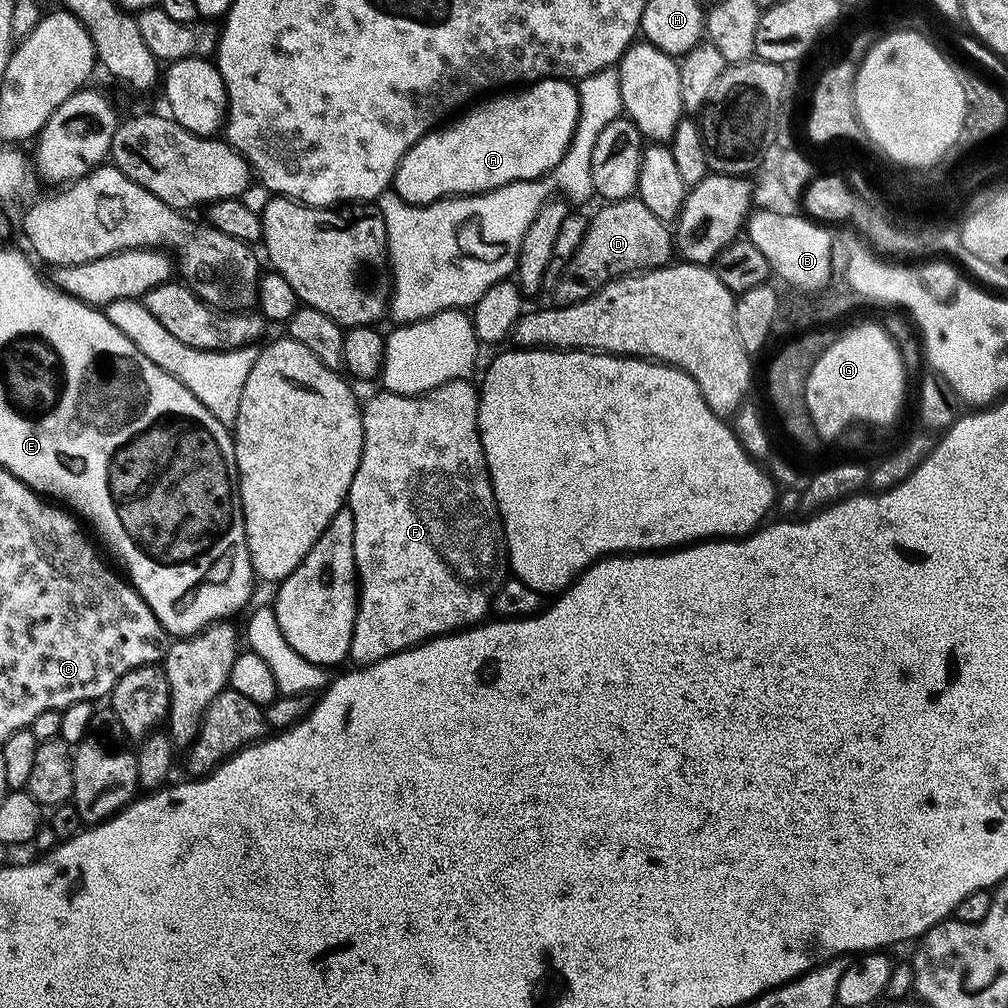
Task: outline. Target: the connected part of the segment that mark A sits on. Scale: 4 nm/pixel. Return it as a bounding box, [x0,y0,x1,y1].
[394,80,580,204]

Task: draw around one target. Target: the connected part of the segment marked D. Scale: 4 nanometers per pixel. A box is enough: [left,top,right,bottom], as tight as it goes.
[554,198,673,305]

